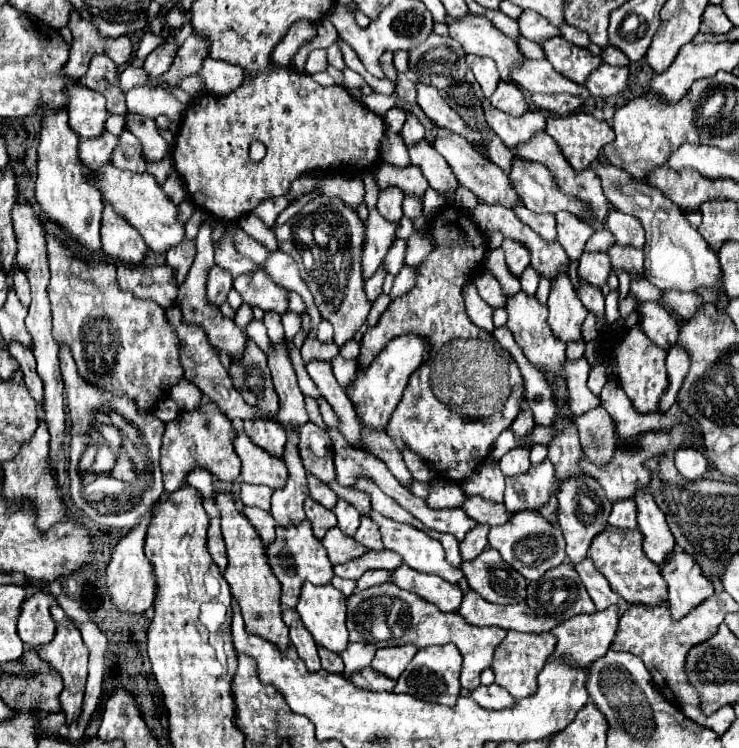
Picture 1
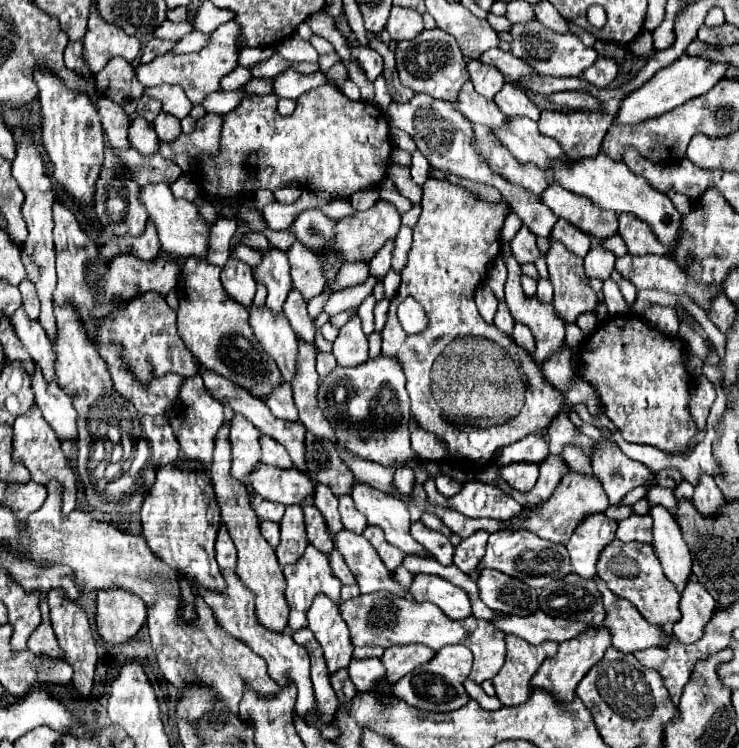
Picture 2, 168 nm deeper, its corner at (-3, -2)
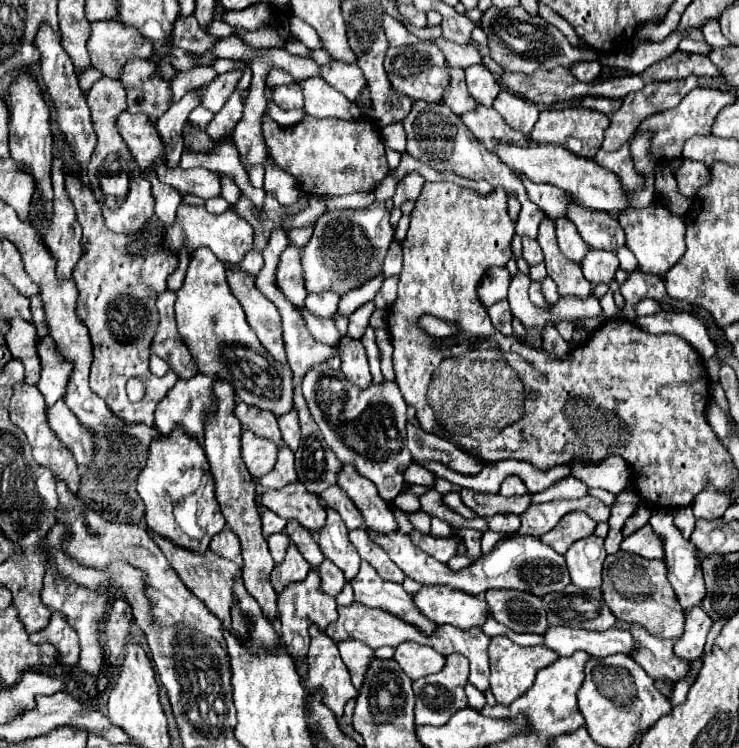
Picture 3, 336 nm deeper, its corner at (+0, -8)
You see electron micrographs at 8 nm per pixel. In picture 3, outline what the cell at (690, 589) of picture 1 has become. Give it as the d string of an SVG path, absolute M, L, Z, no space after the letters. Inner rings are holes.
M693 607L685 619L685 633L675 643L675 655L689 663L701 659L705 649L705 637L711 625L711 617L701 607Z

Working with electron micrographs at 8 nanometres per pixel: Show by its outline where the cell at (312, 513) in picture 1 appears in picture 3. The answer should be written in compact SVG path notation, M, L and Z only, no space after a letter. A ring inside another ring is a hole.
M287 521L285 531L287 531L287 535L291 537L291 541L297 545L297 549L301 551L301 555L303 555L313 567L317 567L317 565L325 559L323 553L321 553L321 549L319 549L319 545L317 545L317 541L315 541L315 537L313 537L313 533L307 531L303 525L299 525L299 523L295 523L295 521Z

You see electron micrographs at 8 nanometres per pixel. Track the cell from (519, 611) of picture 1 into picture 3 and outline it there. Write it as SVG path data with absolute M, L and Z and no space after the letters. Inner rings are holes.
M549 627L543 637L545 645L557 651L561 657L569 657L575 651L585 651L595 659L603 659L617 653L631 655L637 647L633 635L617 627L603 633L587 629L571 629L571 627Z

